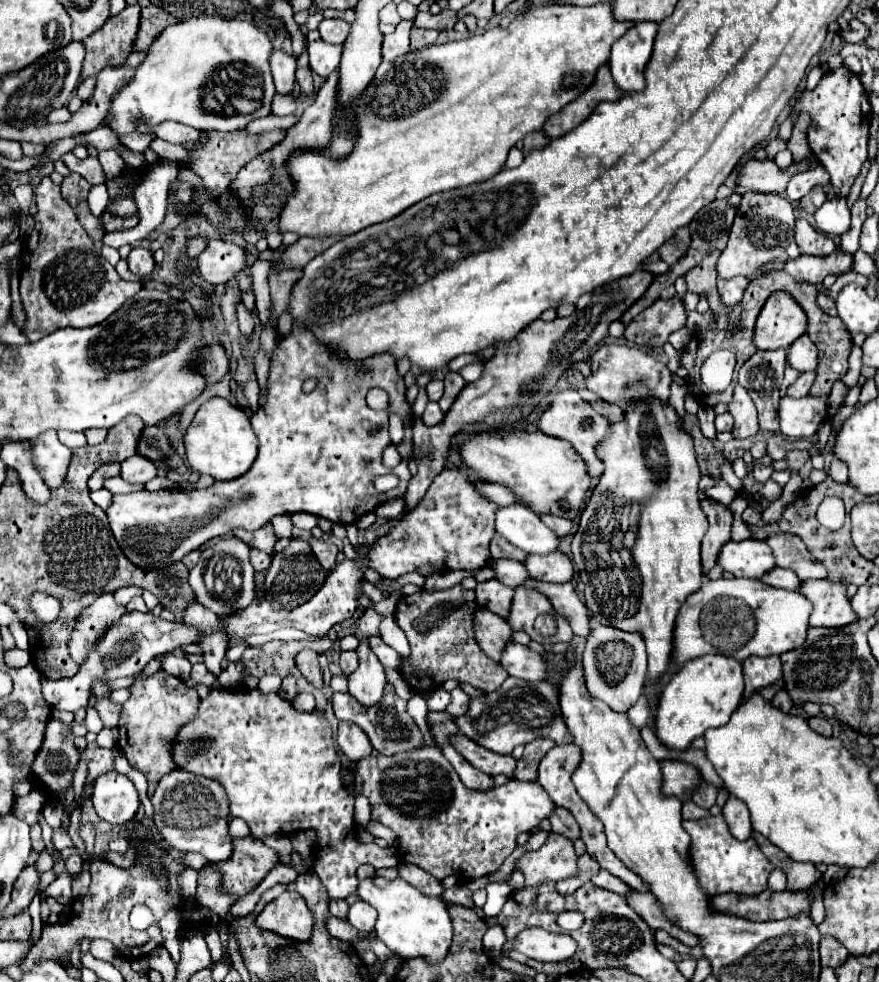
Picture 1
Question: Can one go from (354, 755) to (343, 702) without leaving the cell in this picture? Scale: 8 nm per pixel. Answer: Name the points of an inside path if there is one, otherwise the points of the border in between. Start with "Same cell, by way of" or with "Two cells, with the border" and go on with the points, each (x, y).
Two cells, with the border (340, 721), (356, 723), (367, 734), (367, 737), (369, 738), (369, 741), (371, 742), (371, 745), (373, 746), (374, 750)

